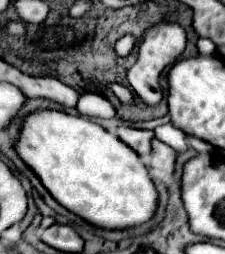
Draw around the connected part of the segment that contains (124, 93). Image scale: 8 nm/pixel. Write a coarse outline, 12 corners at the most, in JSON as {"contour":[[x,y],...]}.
{"contour":[[112,83],[112,91],[122,103],[134,103],[134,93],[120,83]]}

